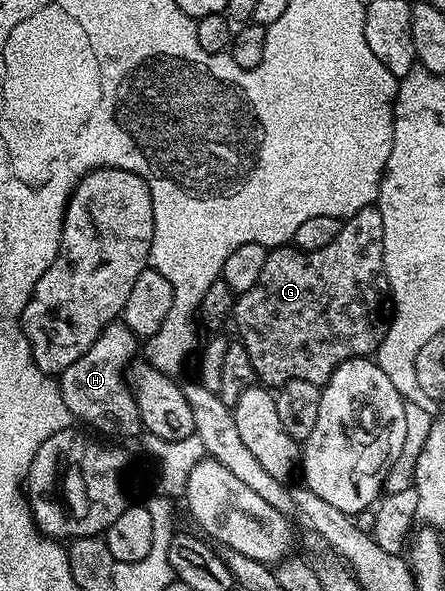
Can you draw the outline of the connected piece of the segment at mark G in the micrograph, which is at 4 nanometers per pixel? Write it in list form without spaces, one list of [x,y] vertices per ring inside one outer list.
[[[372,205],[361,209],[356,215],[351,216],[339,228],[339,235],[325,249],[316,251],[301,251],[294,245],[284,245],[268,250],[265,269],[261,269],[261,277],[257,277],[257,285],[253,289],[242,292],[236,298],[233,312],[233,327],[239,330],[238,342],[243,344],[244,349],[249,353],[249,361],[255,370],[256,380],[268,389],[278,389],[289,381],[300,379],[310,383],[324,384],[329,381],[333,372],[346,361],[346,359],[358,359],[370,356],[378,352],[379,343],[383,340],[381,323],[379,327],[379,302],[385,299],[385,292],[388,290],[387,277],[383,274],[383,238],[385,237],[385,225],[381,221],[381,213],[378,206]]]

